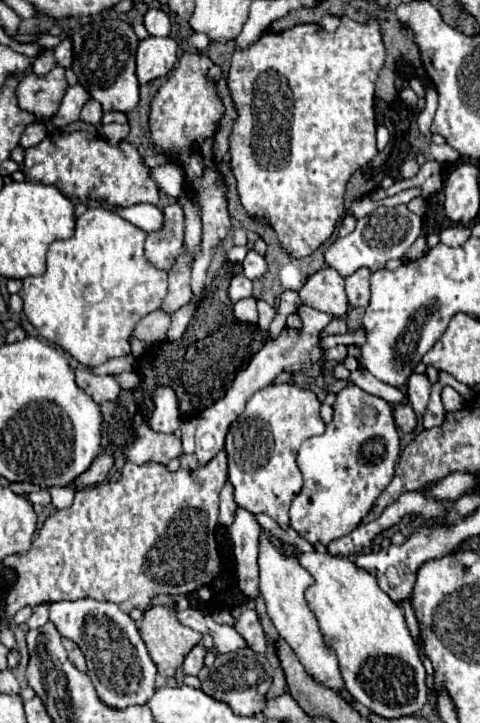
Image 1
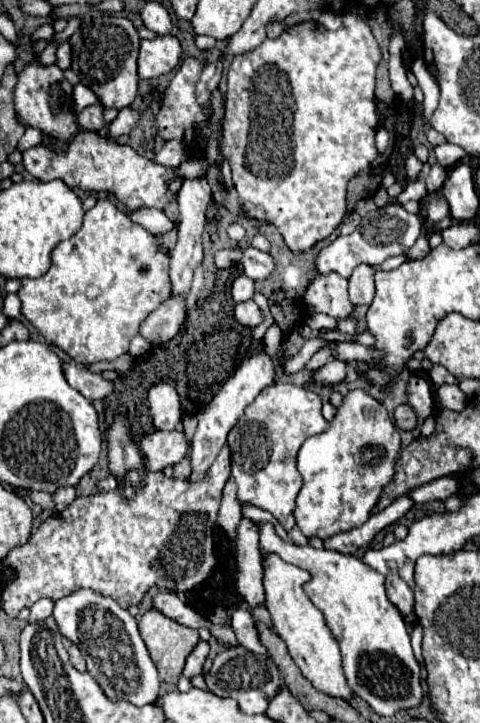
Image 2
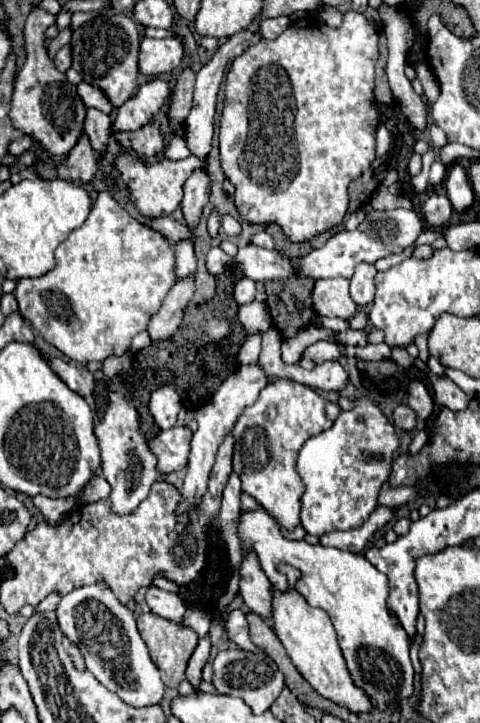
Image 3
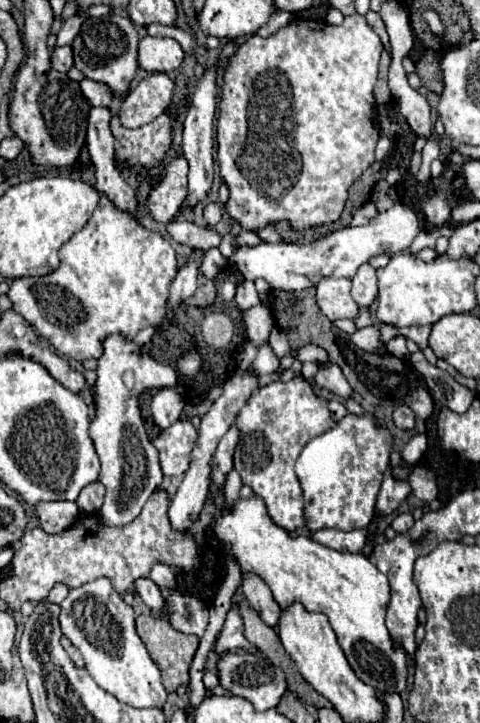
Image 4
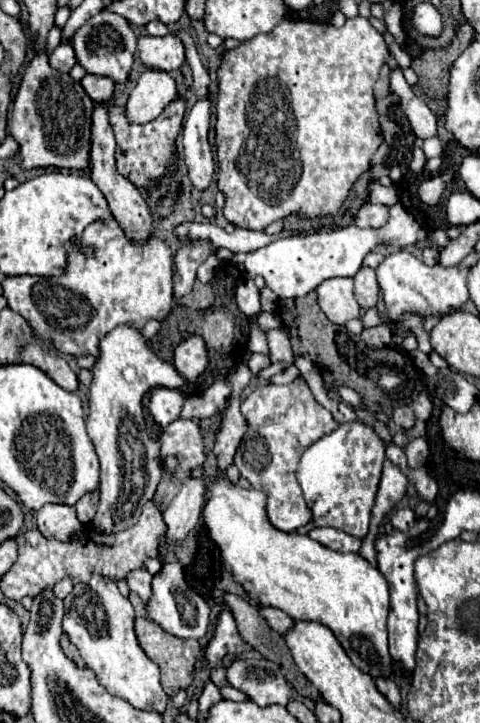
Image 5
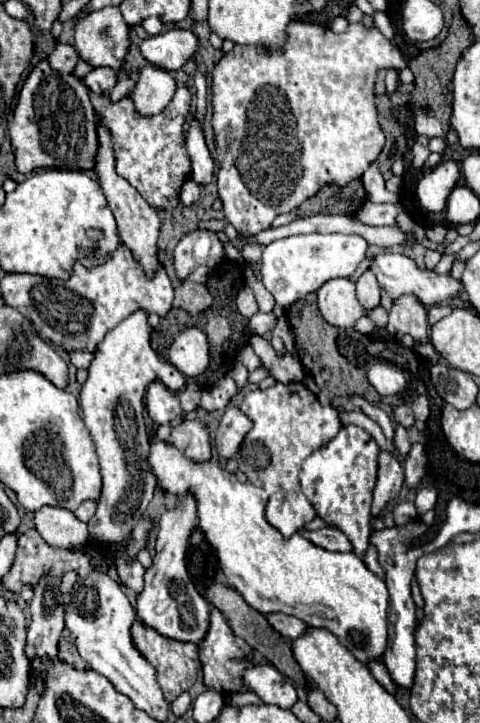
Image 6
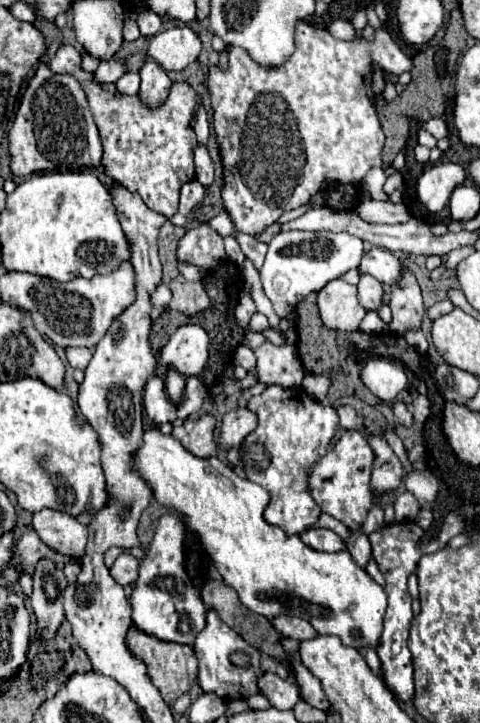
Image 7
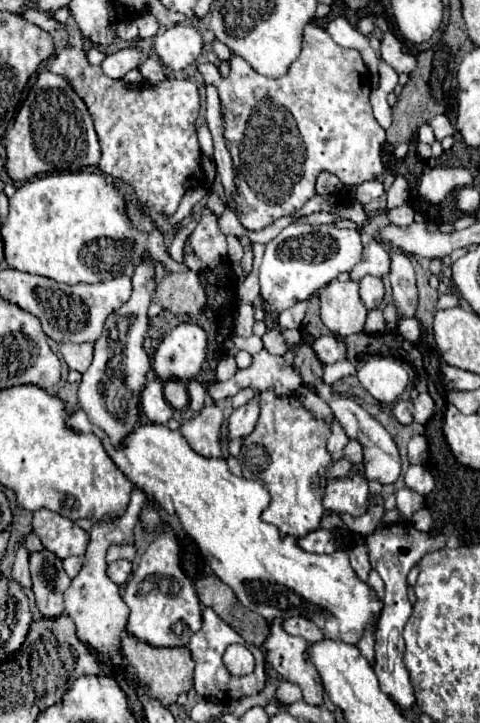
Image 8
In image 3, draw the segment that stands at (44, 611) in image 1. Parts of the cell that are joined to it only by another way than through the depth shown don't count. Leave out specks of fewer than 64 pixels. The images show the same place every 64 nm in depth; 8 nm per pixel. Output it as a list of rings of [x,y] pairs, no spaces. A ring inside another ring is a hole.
[[[52,592],[52,594],[48,594],[38,606],[36,606],[36,610],[42,610],[42,612],[48,612],[48,610],[56,610],[56,606],[58,606],[58,602],[60,602],[60,598],[62,598],[62,594],[58,594],[58,592]]]

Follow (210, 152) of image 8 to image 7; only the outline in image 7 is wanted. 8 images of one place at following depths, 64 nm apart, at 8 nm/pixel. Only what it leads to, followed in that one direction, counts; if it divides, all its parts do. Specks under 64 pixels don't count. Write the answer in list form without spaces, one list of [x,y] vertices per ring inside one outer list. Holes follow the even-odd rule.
[[[200,106],[198,112],[196,112],[194,132],[196,132],[196,136],[198,136],[198,142],[200,142],[202,146],[208,146],[208,140],[210,140],[210,124],[208,124],[208,114],[206,114],[204,106]]]

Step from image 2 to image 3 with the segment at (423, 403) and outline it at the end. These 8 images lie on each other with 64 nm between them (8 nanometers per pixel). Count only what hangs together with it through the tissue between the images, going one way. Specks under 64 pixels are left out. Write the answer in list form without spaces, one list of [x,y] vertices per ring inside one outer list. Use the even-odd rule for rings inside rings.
[[[412,382],[410,390],[408,390],[408,406],[420,416],[420,418],[428,418],[432,414],[434,408],[434,400],[428,392],[428,388],[422,382]]]

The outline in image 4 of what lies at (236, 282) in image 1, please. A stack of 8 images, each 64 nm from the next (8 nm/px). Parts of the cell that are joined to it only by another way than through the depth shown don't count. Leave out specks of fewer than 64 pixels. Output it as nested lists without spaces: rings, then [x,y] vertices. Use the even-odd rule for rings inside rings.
[[[244,280],[244,282],[240,282],[238,286],[236,286],[236,304],[238,304],[238,308],[244,312],[244,310],[248,310],[248,308],[252,308],[252,306],[258,306],[260,304],[260,296],[258,296],[258,292],[256,292],[256,286],[254,286],[254,282],[252,280]]]

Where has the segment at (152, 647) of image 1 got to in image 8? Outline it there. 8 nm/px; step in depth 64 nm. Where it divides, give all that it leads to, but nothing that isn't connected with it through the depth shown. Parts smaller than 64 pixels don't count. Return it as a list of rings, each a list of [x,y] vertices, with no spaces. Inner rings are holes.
[[[122,632],[122,652],[126,656],[128,666],[134,668],[136,680],[148,690],[150,698],[156,698],[162,702],[162,706],[170,706],[178,700],[182,692],[188,692],[192,688],[192,674],[194,674],[194,662],[190,658],[188,648],[152,648],[136,638],[130,638]]]

